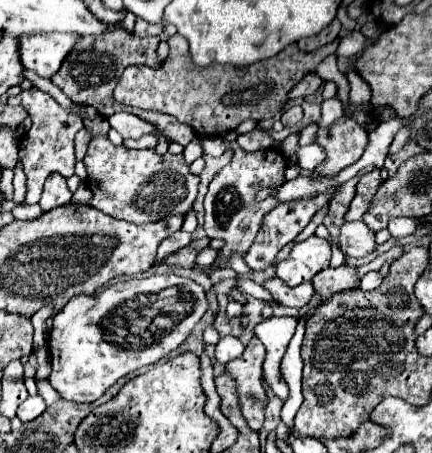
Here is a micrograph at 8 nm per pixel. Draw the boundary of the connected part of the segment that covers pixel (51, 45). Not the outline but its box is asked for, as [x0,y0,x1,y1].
[18,33,78,79]

